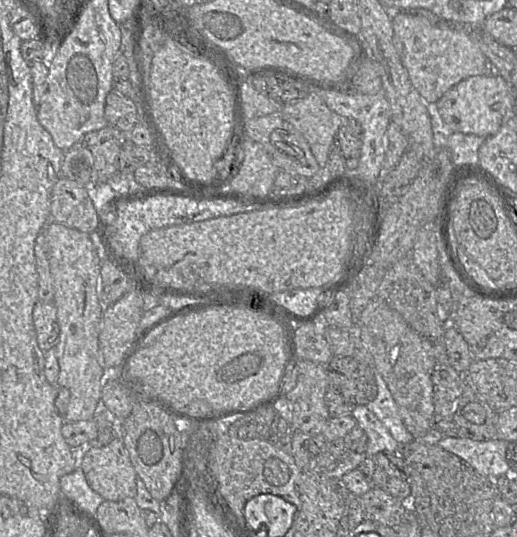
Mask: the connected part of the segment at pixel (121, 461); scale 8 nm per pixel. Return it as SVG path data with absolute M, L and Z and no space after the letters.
M115 437L103 447L88 450L82 459L81 468L89 486L104 500L121 501L127 497L136 496L137 473L121 437Z

